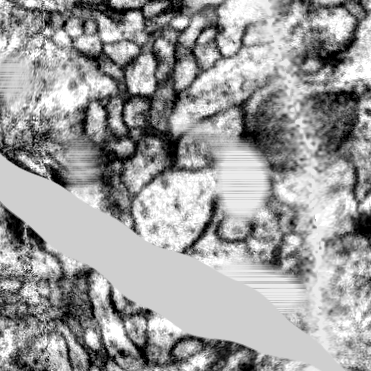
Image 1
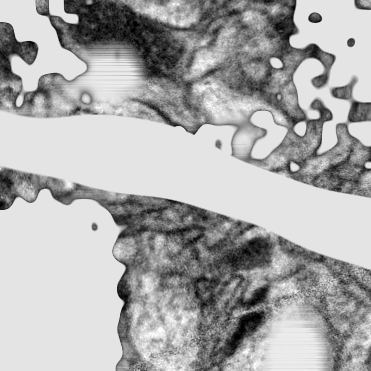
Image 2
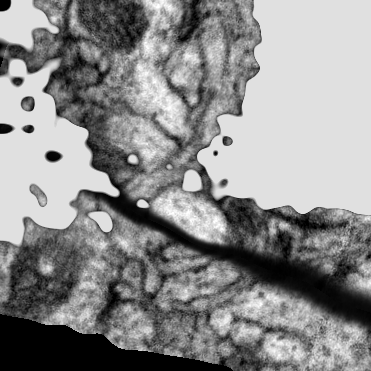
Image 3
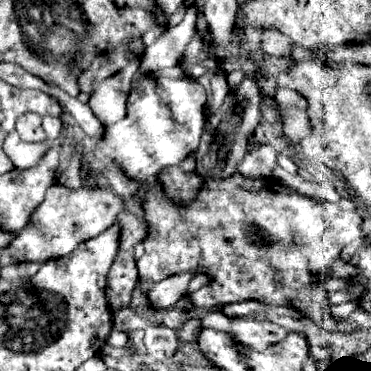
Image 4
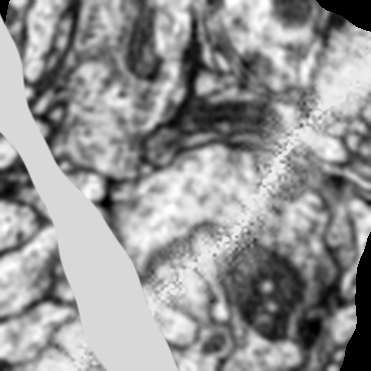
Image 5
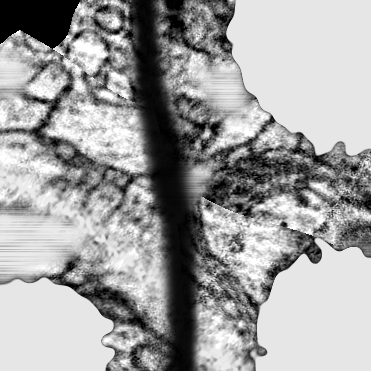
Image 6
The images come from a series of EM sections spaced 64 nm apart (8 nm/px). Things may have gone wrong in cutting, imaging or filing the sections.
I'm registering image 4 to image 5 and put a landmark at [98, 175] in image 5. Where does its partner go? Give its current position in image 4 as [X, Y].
[142, 220]

